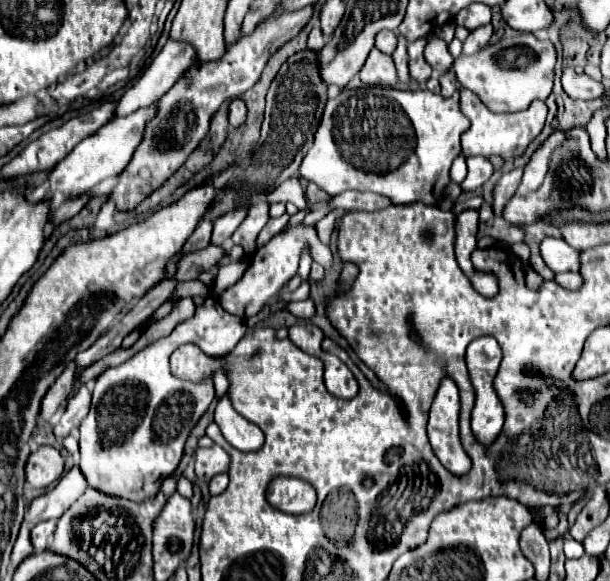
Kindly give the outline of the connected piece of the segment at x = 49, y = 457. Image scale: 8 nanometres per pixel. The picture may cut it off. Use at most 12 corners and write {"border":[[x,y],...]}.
{"border":[[39,447],[25,465],[27,483],[45,489],[63,473],[55,447]]}

